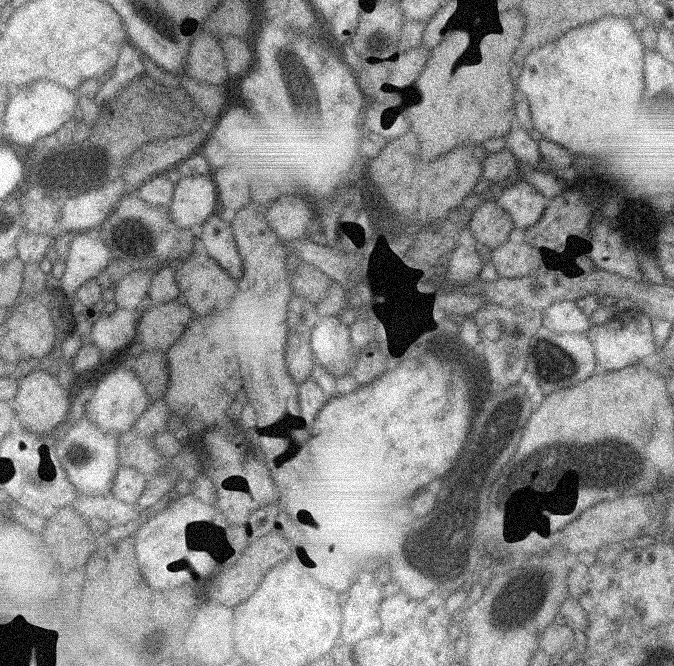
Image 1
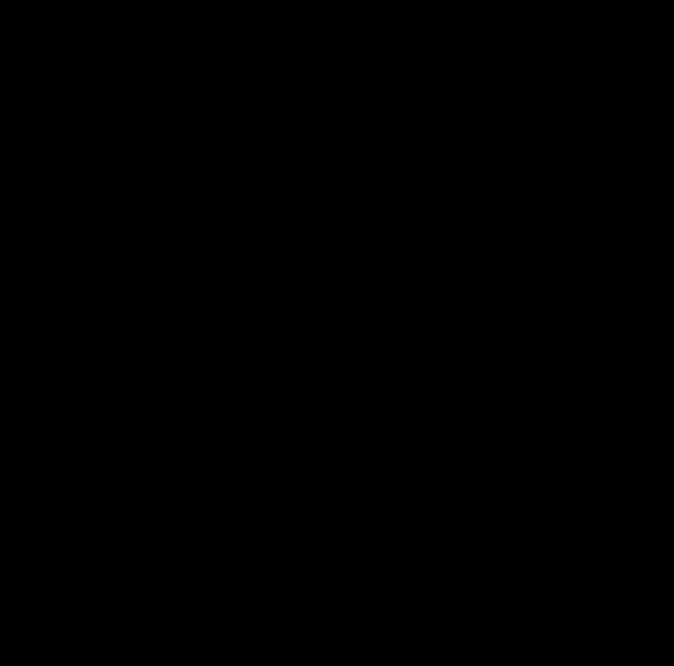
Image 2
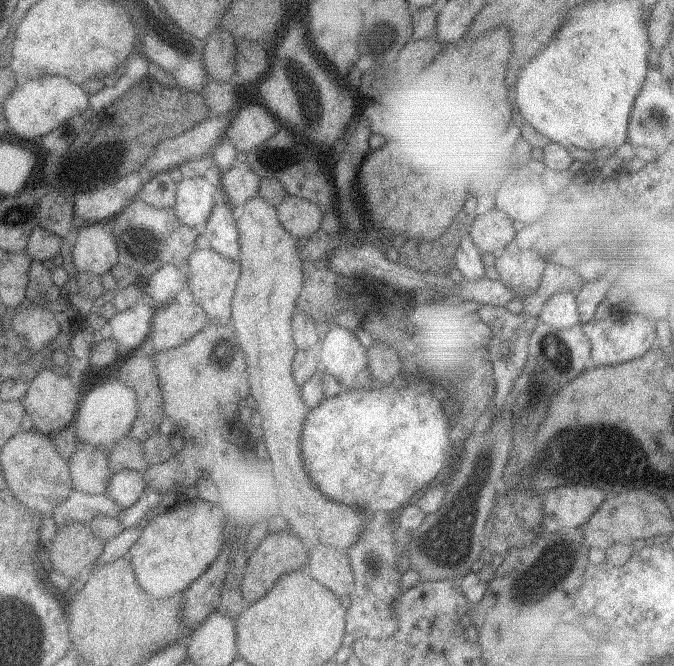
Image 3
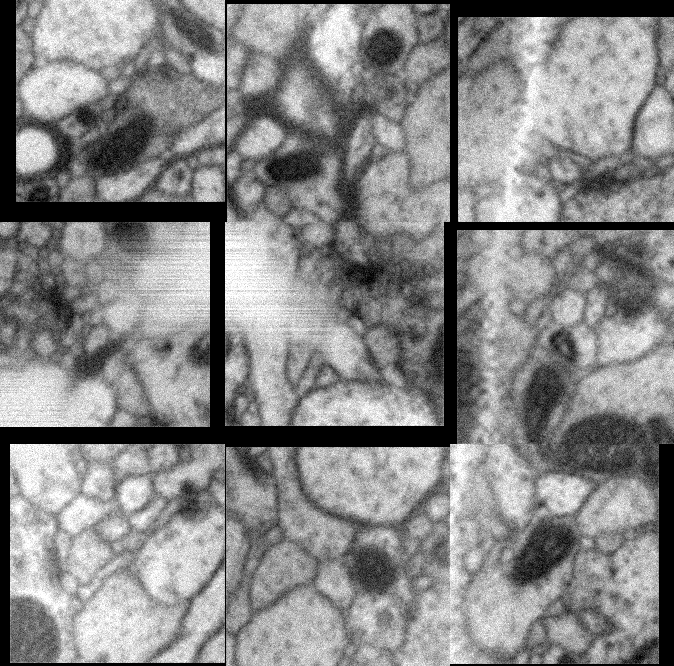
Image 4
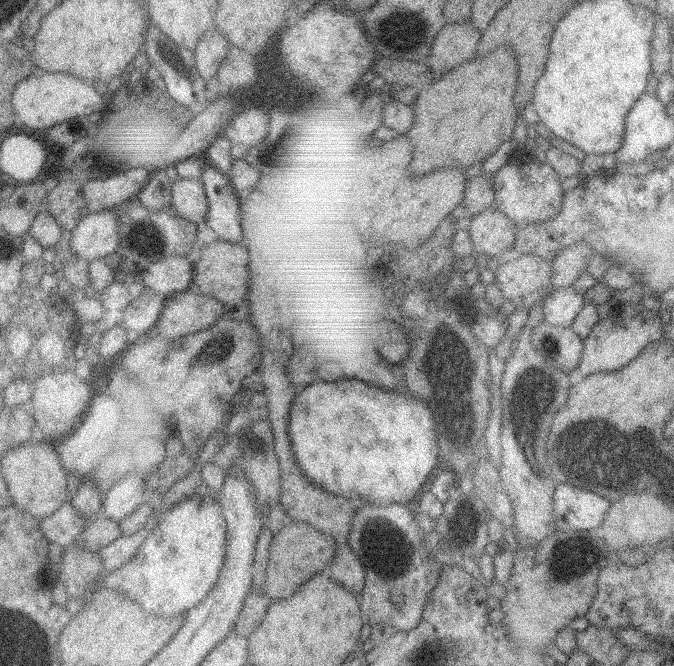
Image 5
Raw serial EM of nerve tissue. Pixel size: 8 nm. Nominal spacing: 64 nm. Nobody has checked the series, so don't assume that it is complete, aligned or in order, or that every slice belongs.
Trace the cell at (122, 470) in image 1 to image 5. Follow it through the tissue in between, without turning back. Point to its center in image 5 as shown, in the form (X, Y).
(127, 495)

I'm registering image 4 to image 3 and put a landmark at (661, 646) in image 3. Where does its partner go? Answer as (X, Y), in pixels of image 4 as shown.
(646, 636)

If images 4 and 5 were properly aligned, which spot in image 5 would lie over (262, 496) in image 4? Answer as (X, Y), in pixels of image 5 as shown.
(262, 471)

